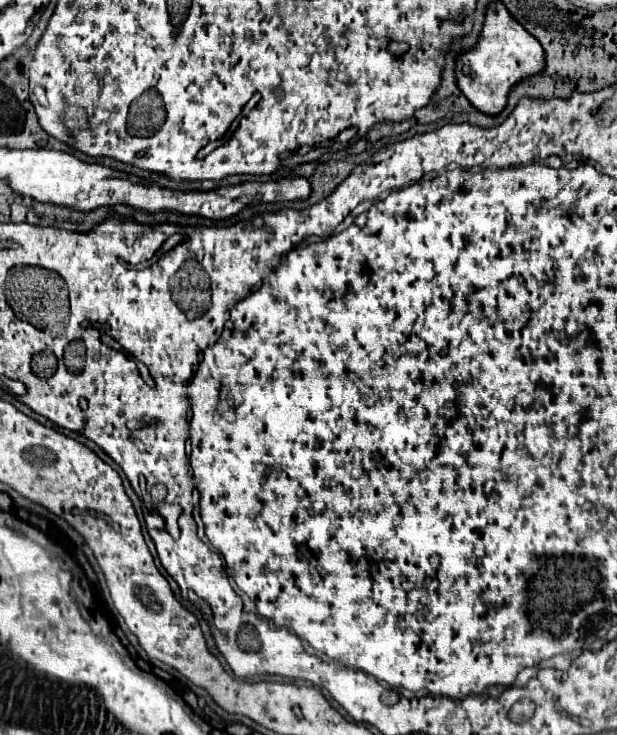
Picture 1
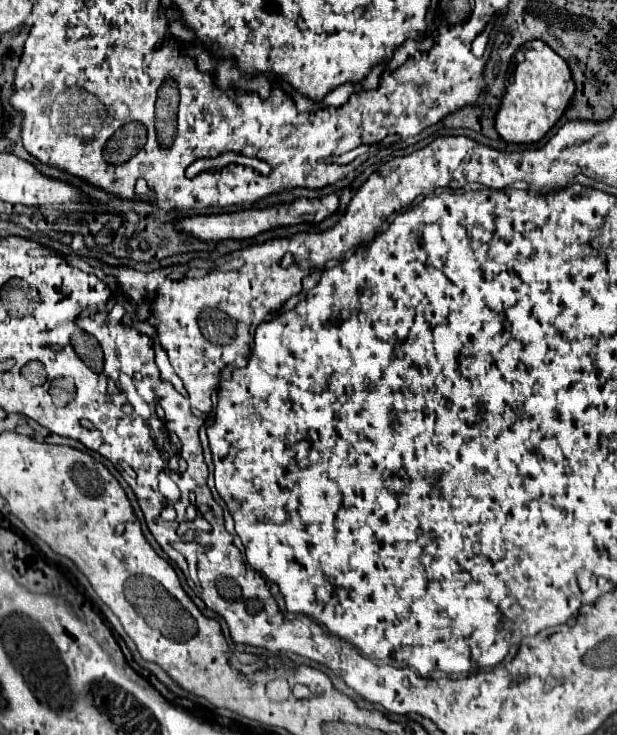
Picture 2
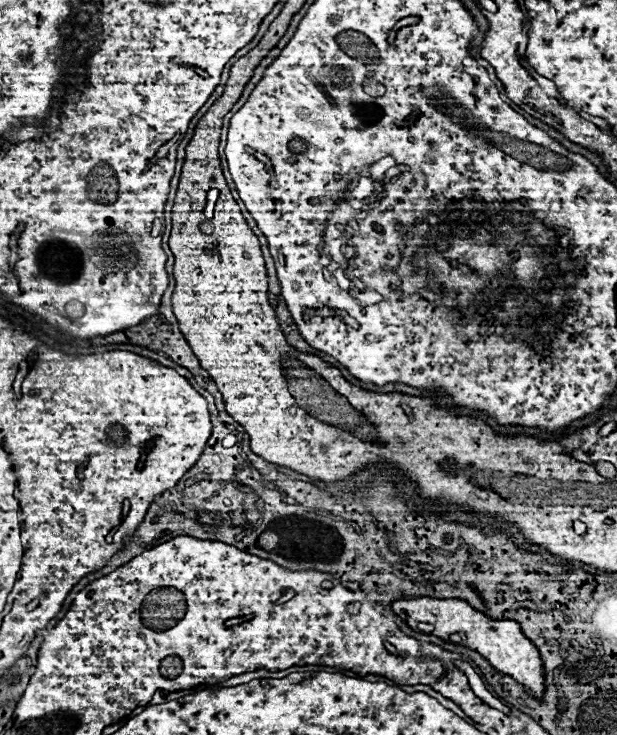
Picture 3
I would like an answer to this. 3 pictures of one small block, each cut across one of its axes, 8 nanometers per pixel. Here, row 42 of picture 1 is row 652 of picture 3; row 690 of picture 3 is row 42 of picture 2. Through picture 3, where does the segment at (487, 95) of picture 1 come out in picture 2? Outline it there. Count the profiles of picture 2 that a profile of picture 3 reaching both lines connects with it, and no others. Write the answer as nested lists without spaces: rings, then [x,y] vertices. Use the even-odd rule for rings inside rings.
[[[532,40],[526,44],[526,56],[516,64],[514,72],[508,78],[506,94],[496,116],[496,130],[506,142],[514,144],[532,144],[544,138],[544,134],[558,122],[564,114],[572,96],[576,92],[574,80],[568,64],[544,42]]]

